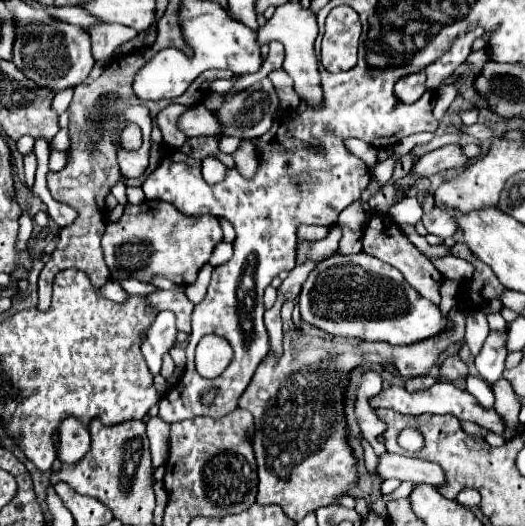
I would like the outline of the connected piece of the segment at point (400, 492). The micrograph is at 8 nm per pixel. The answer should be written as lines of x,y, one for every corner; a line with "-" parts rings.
401,482
401,486
393,492
393,494
387,494
387,496
383,496
383,502
387,504
391,498
407,498
411,492
413,492
413,482

